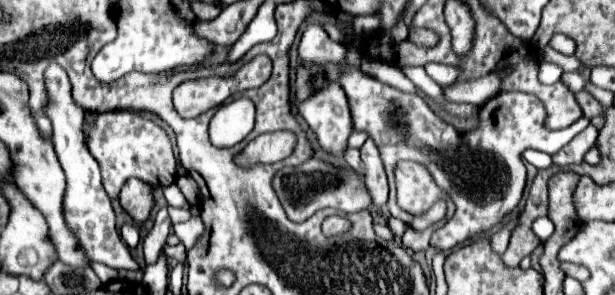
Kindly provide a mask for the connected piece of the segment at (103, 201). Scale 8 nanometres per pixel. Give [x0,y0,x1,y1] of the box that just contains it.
[44,64,140,270]

